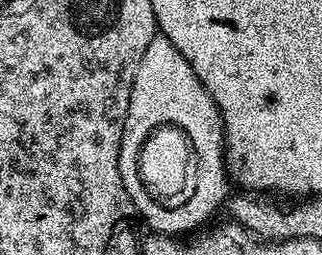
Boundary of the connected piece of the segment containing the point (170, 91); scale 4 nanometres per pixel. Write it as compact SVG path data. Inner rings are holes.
M161 35L154 36L152 43L148 43L148 51L144 51L136 67L128 115L122 128L118 166L131 206L158 235L186 235L205 226L232 189L226 172L222 116L218 104L212 95L208 95L204 83L196 79L196 71L192 71L188 59L184 59L184 55L180 55L180 51L176 51L176 47Z

